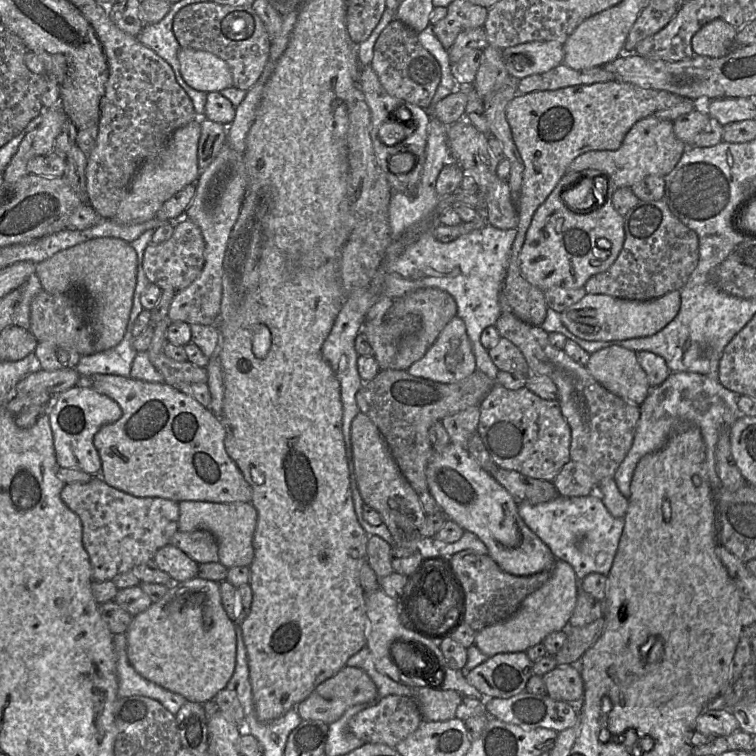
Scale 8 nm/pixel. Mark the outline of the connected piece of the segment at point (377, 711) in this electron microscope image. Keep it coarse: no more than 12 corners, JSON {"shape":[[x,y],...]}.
{"shape":[[388,695],[354,715],[350,735],[396,745],[423,721],[413,697]]}

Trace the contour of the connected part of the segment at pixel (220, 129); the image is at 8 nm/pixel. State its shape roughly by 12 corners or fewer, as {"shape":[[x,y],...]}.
{"shape":[[202,119],[198,166],[205,170],[227,142],[228,128]]}

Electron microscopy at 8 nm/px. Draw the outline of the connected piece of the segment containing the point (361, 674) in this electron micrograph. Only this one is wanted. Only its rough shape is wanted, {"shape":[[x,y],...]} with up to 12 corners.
{"shape":[[345,666],[295,710],[330,725],[350,707],[370,702],[377,687]]}

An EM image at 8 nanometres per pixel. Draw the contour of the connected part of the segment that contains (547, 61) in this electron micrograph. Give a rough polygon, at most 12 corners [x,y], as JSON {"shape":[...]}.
{"shape":[[534,41],[503,50],[509,76],[521,80],[563,64],[564,47]]}

